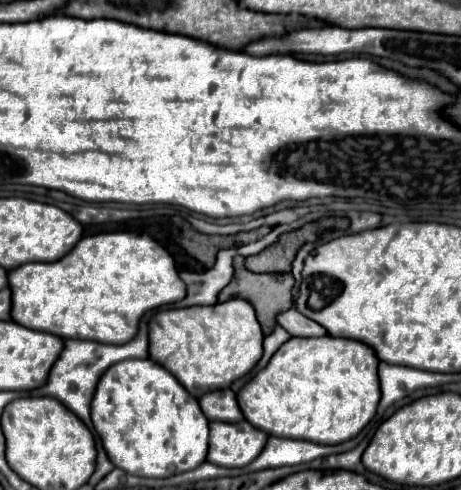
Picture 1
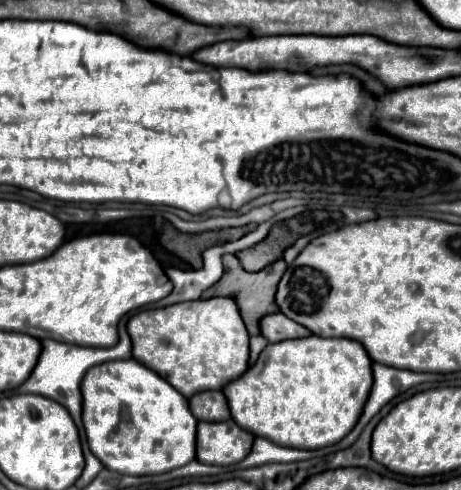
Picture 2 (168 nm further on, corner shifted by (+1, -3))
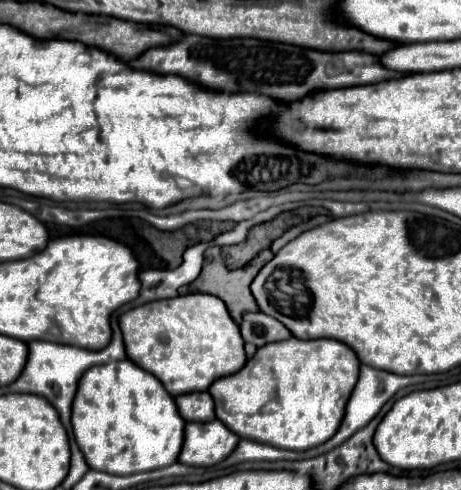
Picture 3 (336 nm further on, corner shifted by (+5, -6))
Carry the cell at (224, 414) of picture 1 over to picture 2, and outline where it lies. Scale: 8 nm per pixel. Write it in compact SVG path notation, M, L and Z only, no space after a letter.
M201 391L189 399L189 409L199 421L227 421L231 419L227 399L221 391Z

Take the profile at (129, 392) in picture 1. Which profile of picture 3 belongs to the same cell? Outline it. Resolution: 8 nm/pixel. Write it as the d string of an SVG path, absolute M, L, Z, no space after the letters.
M131 360L89 368L73 402L73 434L91 468L109 474L137 474L177 462L183 446L185 420L163 384Z

